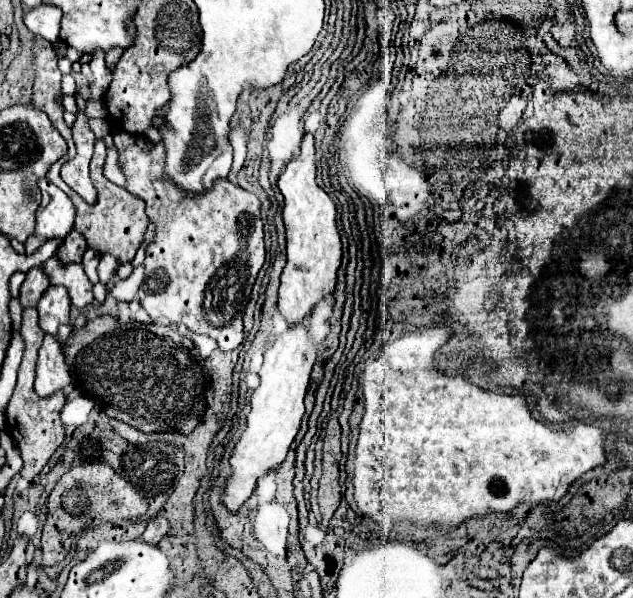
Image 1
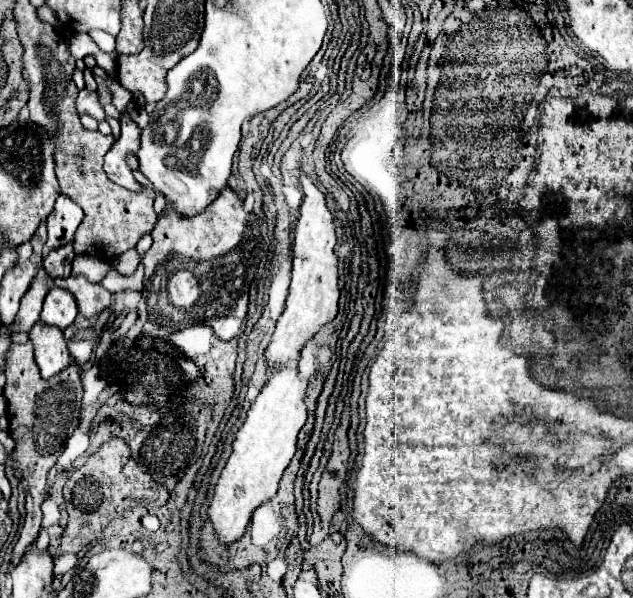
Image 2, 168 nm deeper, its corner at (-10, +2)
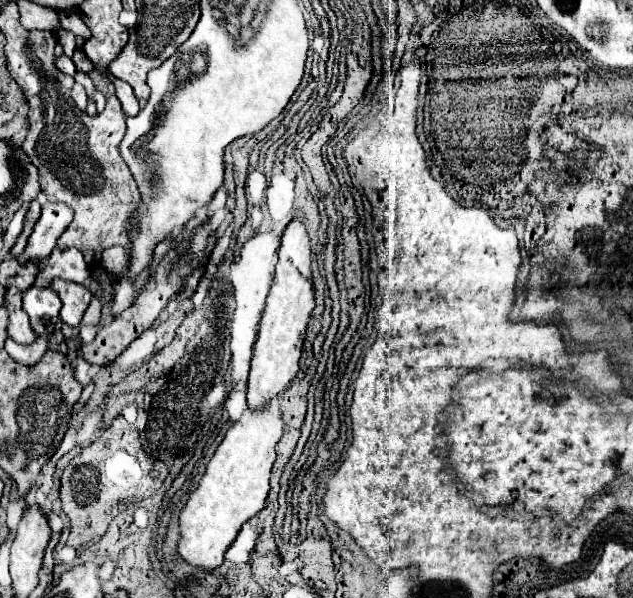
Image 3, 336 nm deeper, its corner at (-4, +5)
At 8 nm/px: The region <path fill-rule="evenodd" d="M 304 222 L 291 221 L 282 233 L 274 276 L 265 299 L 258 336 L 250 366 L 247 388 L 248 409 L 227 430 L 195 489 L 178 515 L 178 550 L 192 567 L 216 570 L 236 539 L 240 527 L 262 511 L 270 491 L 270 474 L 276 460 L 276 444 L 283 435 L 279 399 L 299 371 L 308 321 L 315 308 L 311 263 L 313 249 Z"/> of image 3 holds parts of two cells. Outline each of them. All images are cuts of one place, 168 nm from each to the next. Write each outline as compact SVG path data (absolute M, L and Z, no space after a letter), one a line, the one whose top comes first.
M296 219L288 224L279 242L278 261L263 306L247 380L247 404L251 411L261 411L278 399L299 371L308 321L315 308L311 270L314 256L308 236L304 222Z
M279 399L261 411L244 411L237 423L227 430L195 489L178 515L178 550L192 567L216 570L224 554L236 539L240 527L262 511L270 491L270 474L276 460L276 444L283 435Z

